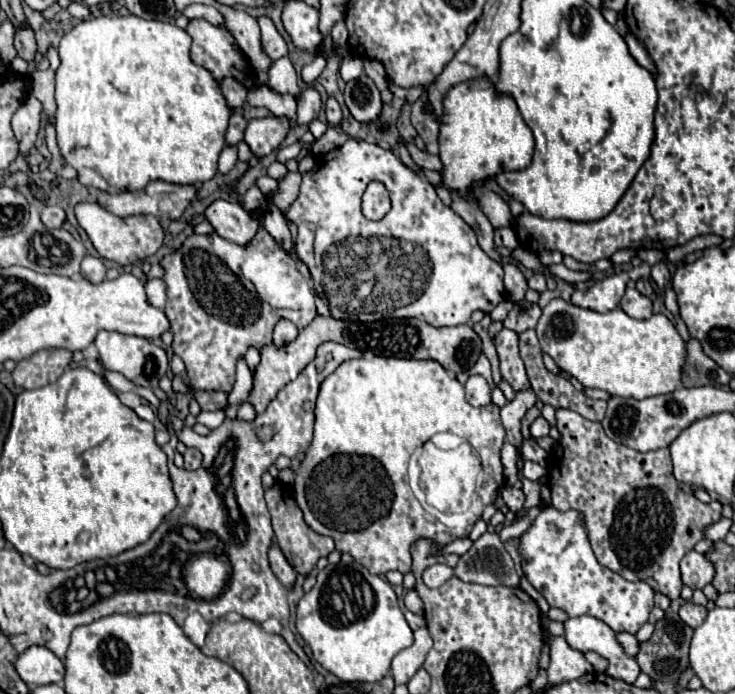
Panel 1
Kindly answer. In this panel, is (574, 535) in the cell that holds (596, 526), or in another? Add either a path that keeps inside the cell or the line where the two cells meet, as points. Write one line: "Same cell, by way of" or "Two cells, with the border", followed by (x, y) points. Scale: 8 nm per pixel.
Two cells, with the border (551, 504), (558, 511), (579, 511), (583, 515), (588, 541), (596, 559), (604, 567), (610, 569), (610, 571), (615, 571), (622, 575)

